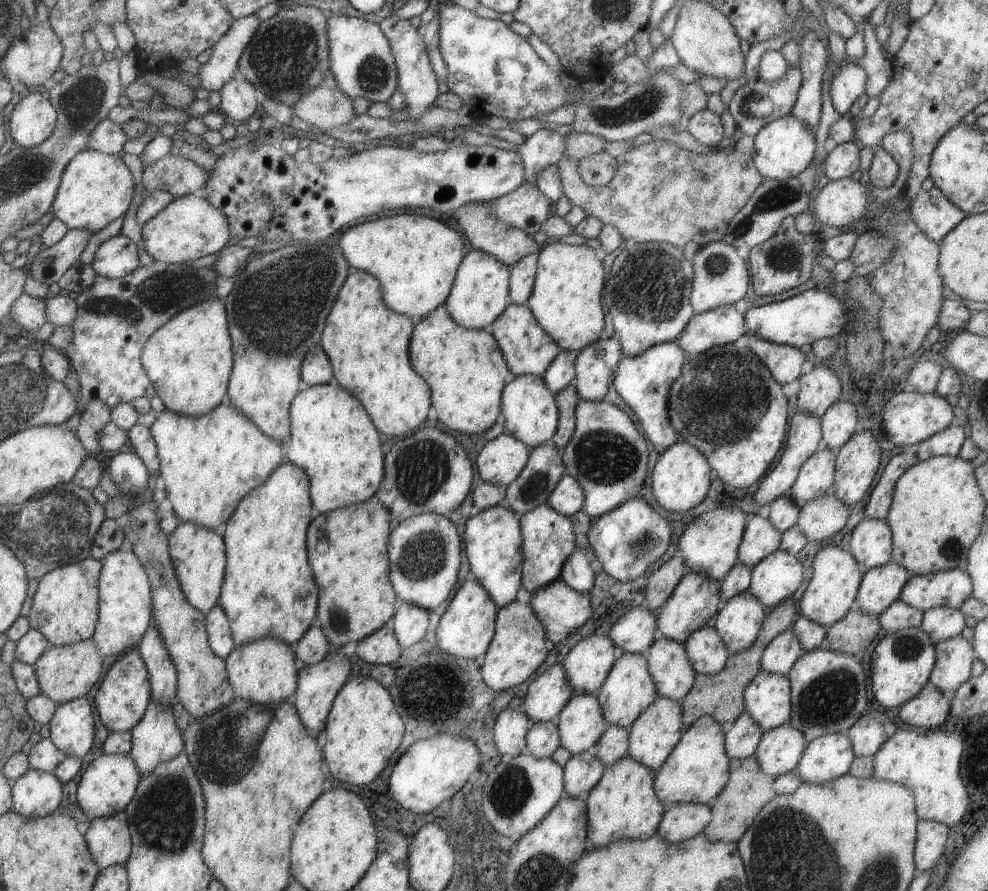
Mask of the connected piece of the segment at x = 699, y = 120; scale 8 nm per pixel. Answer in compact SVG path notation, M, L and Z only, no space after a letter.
M706 108L695 112L688 117L688 127L686 131L701 144L709 148L717 145L723 138L721 120L717 114Z

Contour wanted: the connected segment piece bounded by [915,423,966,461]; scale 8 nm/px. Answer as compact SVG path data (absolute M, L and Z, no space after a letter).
M953 423L947 428L932 434L929 438L922 440L917 446L915 456L919 461L937 455L957 457L965 439L963 427Z

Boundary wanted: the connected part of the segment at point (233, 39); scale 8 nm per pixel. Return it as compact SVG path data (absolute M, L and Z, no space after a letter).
M254 14L233 20L227 32L215 41L209 58L200 64L196 73L199 87L218 91L220 86L238 74L239 57L259 23Z

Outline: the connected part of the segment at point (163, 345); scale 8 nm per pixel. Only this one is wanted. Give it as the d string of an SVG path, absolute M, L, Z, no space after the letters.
M216 295L207 297L180 310L147 337L140 361L165 410L197 416L225 401L233 356L225 312Z

